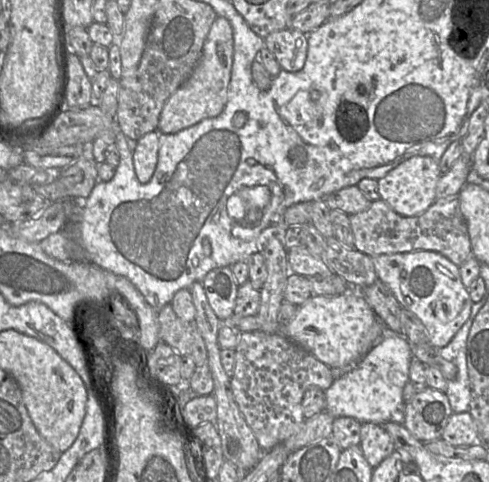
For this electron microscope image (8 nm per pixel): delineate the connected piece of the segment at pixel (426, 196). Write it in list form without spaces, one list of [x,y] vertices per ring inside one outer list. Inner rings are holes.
[[[412,156],[378,179],[378,192],[396,213],[410,217],[426,211],[436,200],[436,187],[441,177],[439,161],[428,156]]]

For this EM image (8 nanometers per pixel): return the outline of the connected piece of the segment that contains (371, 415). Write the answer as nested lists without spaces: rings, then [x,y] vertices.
[[[386,329],[386,335],[372,346],[359,363],[353,366],[350,371],[335,379],[333,384],[325,390],[326,411],[335,418],[346,416],[362,423],[384,424],[395,422],[403,424],[406,405],[403,400],[403,388],[410,382],[409,369],[412,358],[413,354],[408,340],[403,335]]]

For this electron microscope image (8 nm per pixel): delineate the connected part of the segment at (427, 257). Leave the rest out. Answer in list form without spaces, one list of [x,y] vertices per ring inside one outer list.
[[[426,250],[383,254],[372,257],[372,262],[377,277],[392,291],[401,307],[414,313],[423,323],[433,347],[446,346],[469,318],[473,302],[462,283],[460,269],[442,254]]]

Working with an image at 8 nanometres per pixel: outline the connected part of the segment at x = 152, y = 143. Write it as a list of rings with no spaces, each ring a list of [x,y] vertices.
[[[159,131],[143,135],[133,151],[133,163],[136,176],[142,184],[148,183],[156,169],[159,151]]]

